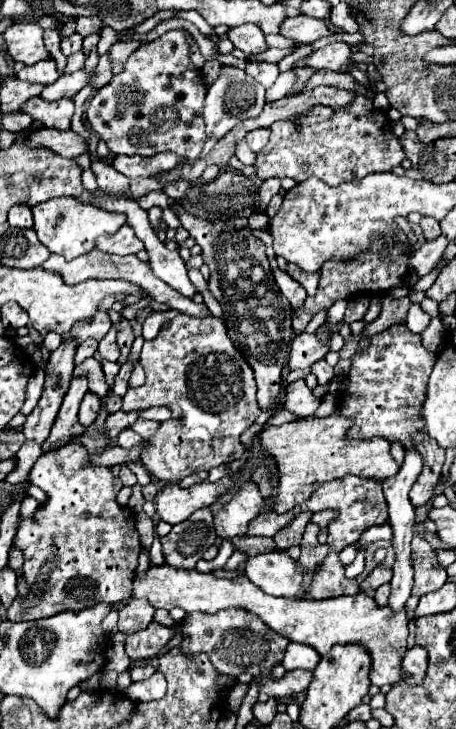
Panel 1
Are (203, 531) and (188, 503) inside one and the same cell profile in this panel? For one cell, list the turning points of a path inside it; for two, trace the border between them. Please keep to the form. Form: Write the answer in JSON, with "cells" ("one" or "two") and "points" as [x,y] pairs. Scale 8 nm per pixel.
{"cells":"two","points":[[173,526],[178,525],[183,521],[186,521],[193,513],[195,513],[195,511],[211,506]]}

